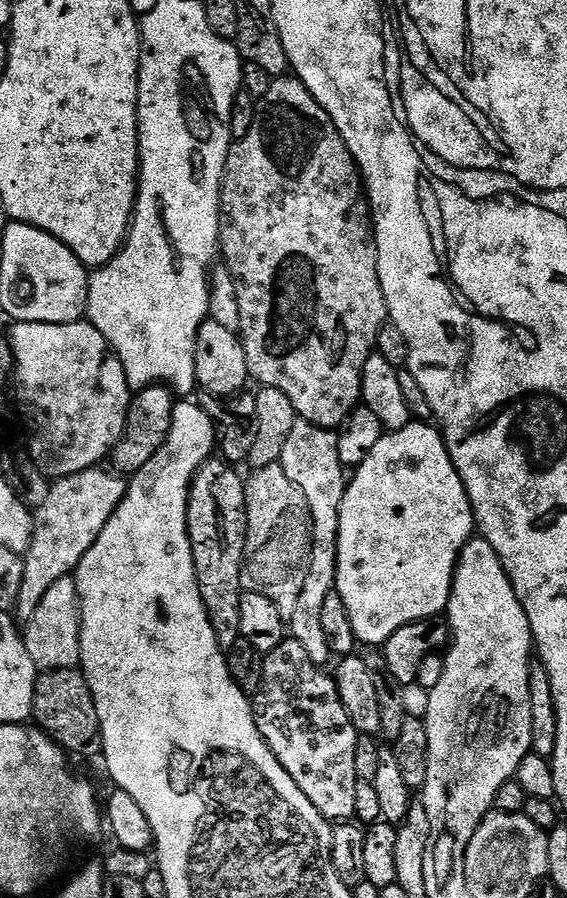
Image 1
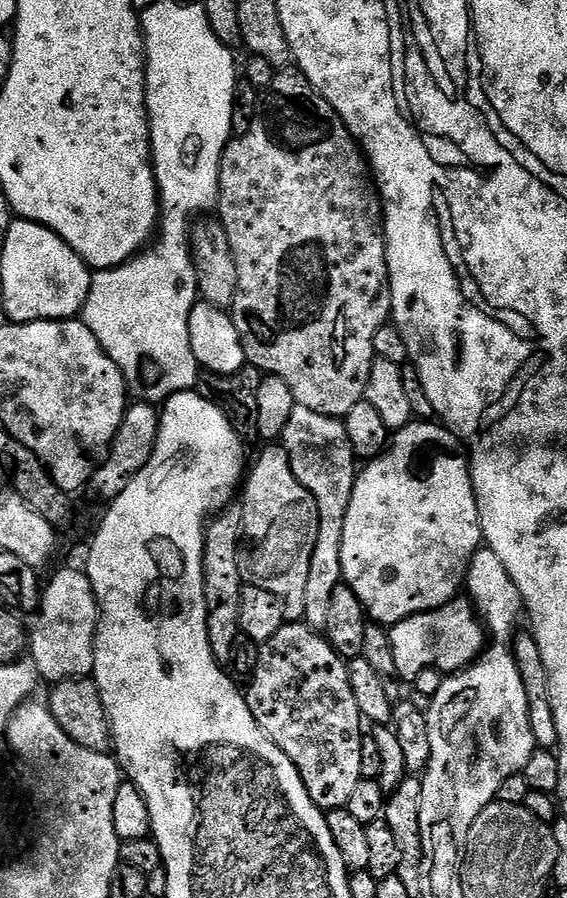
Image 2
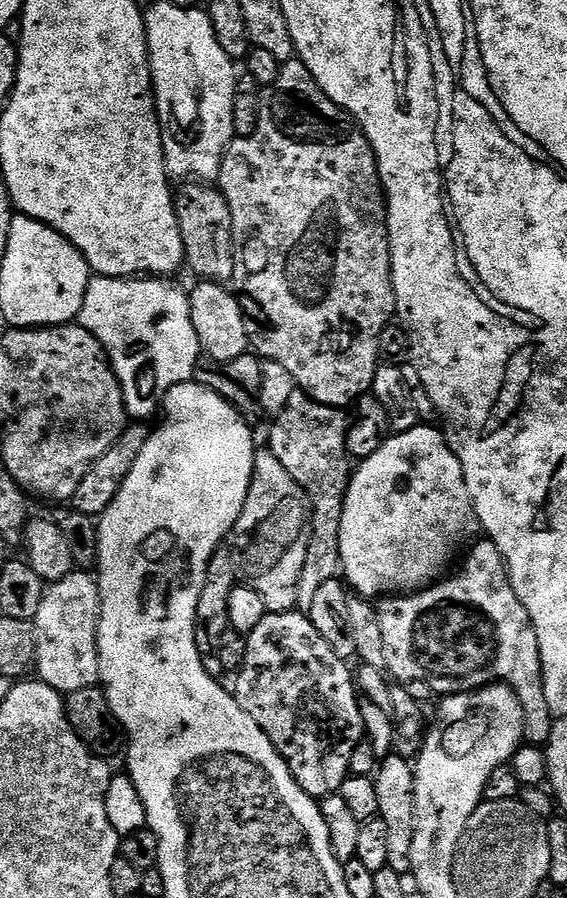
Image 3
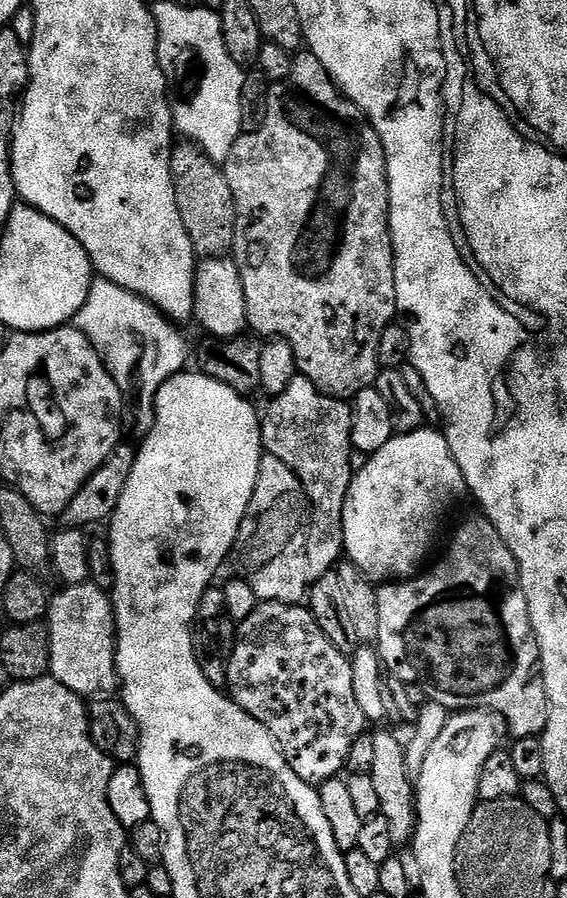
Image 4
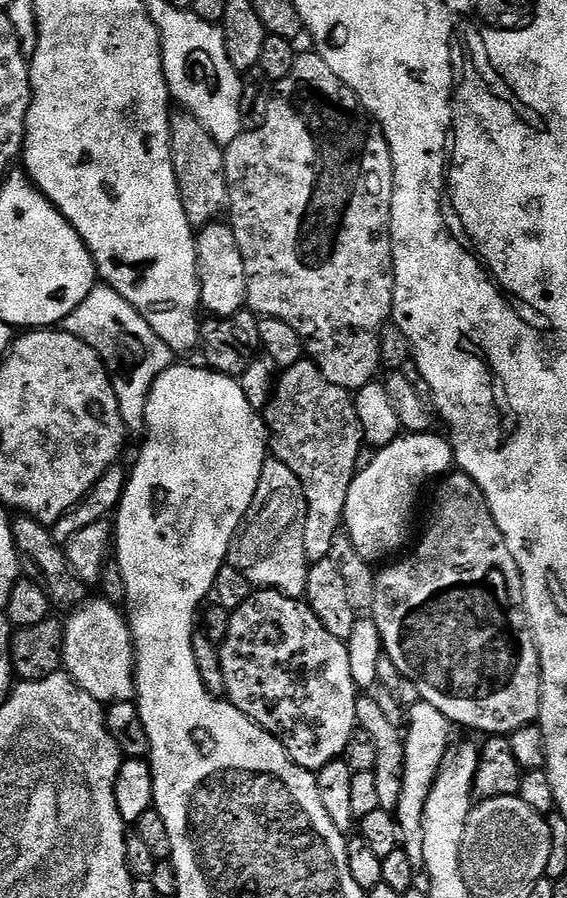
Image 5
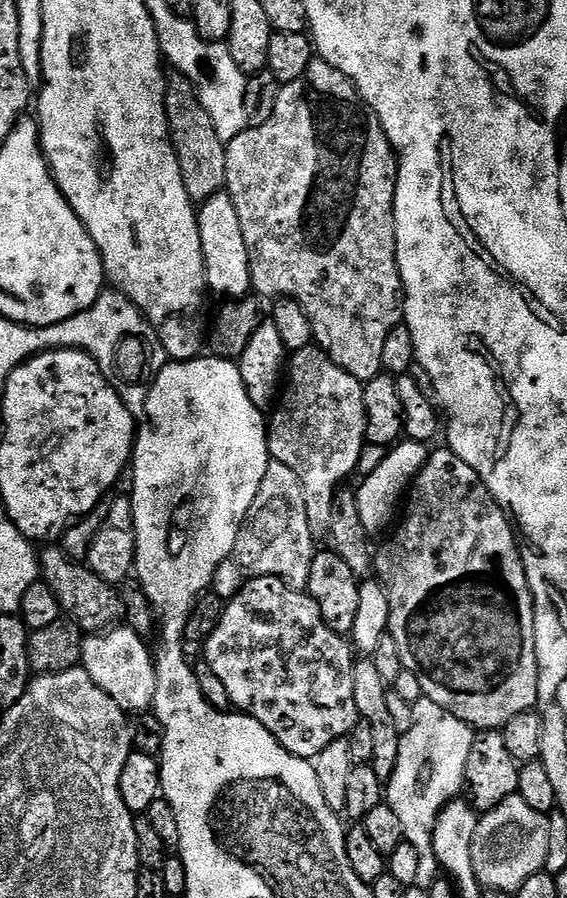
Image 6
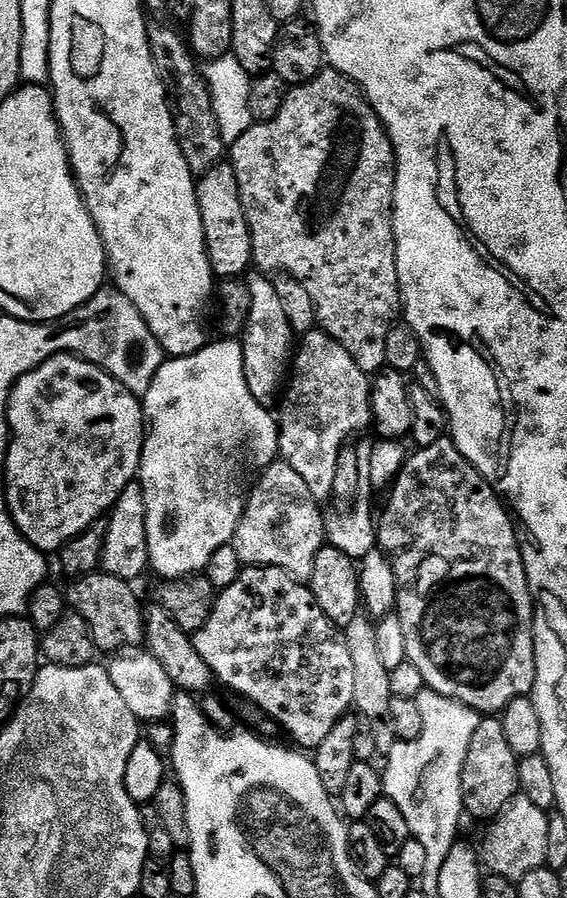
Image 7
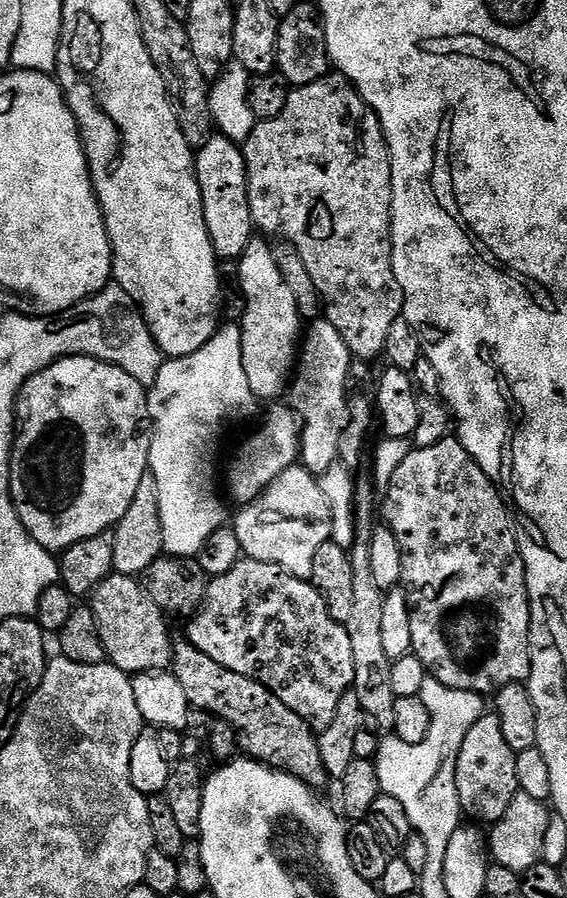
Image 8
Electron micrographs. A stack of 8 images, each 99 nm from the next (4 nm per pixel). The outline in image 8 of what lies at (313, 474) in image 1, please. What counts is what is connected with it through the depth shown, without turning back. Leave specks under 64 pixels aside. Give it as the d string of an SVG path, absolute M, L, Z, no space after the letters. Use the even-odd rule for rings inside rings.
M317 318L302 332L298 359L290 381L290 407L300 422L300 455L303 467L319 474L337 461L338 438L348 421L348 375L352 372L352 351L342 342L342 334L323 318Z

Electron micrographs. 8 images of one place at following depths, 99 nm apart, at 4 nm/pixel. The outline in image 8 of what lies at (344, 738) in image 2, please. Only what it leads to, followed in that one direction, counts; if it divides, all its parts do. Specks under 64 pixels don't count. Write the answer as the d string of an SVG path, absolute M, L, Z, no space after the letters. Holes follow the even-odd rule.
M242 558L232 570L226 570L226 574L211 577L204 600L186 626L188 643L202 650L206 658L266 686L279 700L286 702L294 714L308 721L317 733L324 732L326 726L334 722L334 710L338 710L338 702L342 702L354 682L354 650L350 650L347 627L339 624L330 610L326 610L322 594L318 594L311 582L299 580L270 562Z

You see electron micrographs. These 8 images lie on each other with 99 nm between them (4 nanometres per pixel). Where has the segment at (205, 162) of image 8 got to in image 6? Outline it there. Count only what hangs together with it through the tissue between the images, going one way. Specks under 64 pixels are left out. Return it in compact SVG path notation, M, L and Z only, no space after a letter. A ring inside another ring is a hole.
M227 191L219 192L203 201L196 213L198 234L202 238L202 254L204 255L204 278L209 289L212 288L220 298L244 298L252 292L250 278L250 254L246 254L246 238L242 238L242 222L238 222L238 210L234 210L234 202Z

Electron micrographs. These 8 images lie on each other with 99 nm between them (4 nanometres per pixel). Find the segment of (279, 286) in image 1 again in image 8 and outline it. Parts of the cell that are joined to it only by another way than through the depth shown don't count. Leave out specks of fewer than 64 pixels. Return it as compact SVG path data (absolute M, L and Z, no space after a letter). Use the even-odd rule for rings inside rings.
M329 74L318 78L313 84L302 84L293 87L286 98L286 106L282 106L282 114L278 118L261 120L254 126L250 138L244 141L244 161L246 162L246 174L248 175L248 201L250 202L250 214L252 223L260 228L265 237L280 235L281 241L290 243L294 250L298 250L298 258L302 258L302 266L310 274L314 286L320 295L323 319L329 320L342 334L342 342L352 351L357 361L372 360L384 356L386 337L390 334L390 326L401 319L404 310L404 295L398 286L398 278L394 278L394 266L392 265L392 155L388 153L388 143L384 137L384 131L380 125L380 118L372 111L372 107L360 97L359 92L352 87L346 77L339 74Z

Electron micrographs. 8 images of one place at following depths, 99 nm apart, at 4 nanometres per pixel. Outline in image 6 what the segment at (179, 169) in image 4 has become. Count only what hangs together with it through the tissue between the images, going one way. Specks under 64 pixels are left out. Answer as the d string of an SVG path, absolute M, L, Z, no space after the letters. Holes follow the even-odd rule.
M172 70L167 73L164 97L168 134L182 170L182 186L186 186L186 194L190 194L194 202L209 200L214 194L225 191L226 142L218 138L210 114L206 114L202 102L196 97L196 87L180 72Z

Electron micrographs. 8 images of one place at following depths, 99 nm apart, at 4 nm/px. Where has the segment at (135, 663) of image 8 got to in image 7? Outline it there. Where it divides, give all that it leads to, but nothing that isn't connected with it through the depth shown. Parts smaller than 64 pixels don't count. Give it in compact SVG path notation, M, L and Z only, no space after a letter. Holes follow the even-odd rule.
M97 570L90 575L77 577L69 584L71 586L66 590L67 603L75 615L81 616L90 626L90 634L101 653L116 654L123 649L143 645L145 605L140 604L129 581Z

